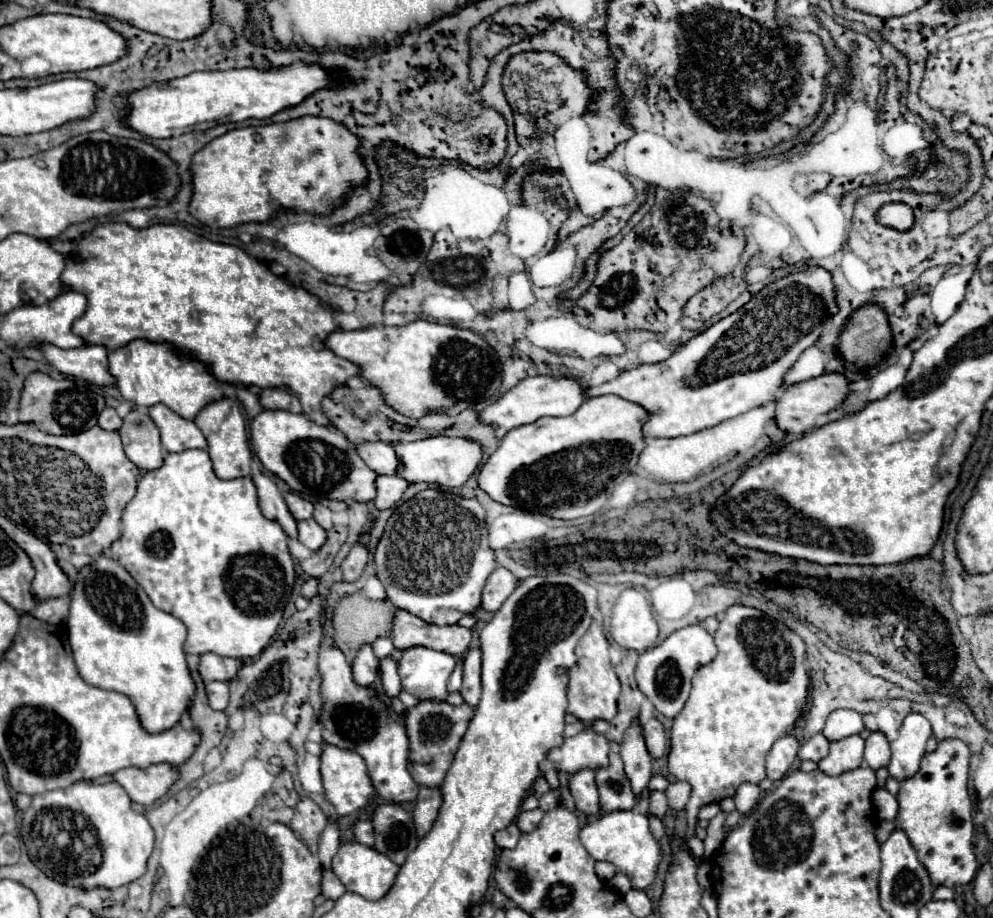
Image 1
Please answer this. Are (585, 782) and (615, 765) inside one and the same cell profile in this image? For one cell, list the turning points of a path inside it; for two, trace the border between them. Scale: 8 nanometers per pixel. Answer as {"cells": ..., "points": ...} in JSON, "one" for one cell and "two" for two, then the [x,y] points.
{"cells":"two","points":[[596,770],[596,784],[598,787],[600,808],[602,809],[603,813]]}

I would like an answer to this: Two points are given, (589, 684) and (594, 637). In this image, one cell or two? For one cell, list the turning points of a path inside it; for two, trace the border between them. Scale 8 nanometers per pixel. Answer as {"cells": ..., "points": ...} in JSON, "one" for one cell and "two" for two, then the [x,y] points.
{"cells":"one","points":[[597,662]]}

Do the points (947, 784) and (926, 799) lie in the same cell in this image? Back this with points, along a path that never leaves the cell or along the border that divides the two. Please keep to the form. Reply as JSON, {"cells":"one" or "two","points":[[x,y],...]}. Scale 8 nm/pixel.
{"cells":"one","points":[[933,790]]}

